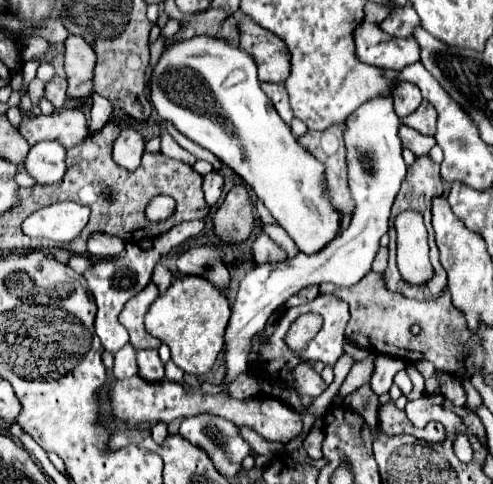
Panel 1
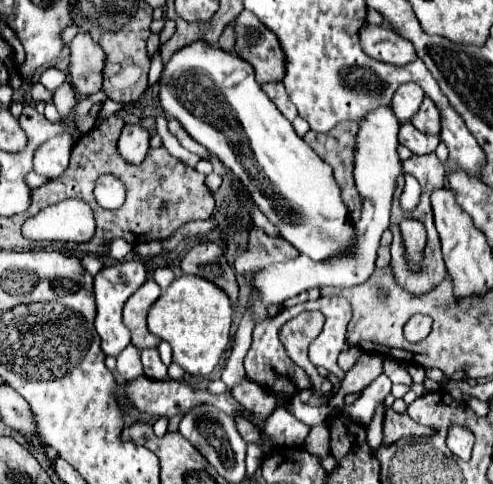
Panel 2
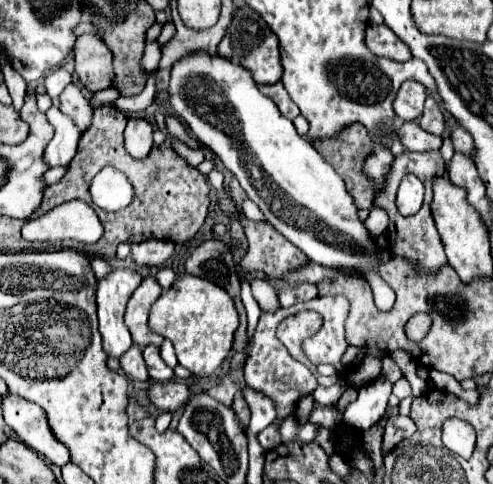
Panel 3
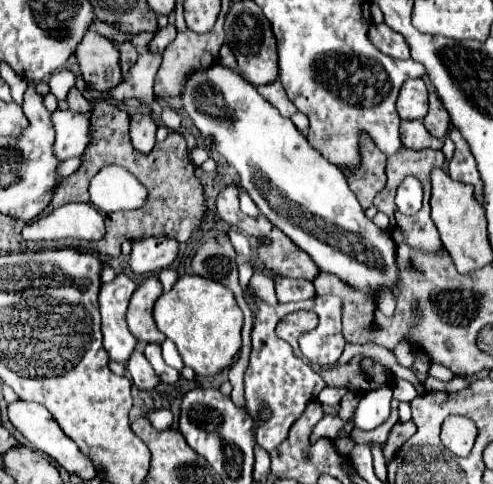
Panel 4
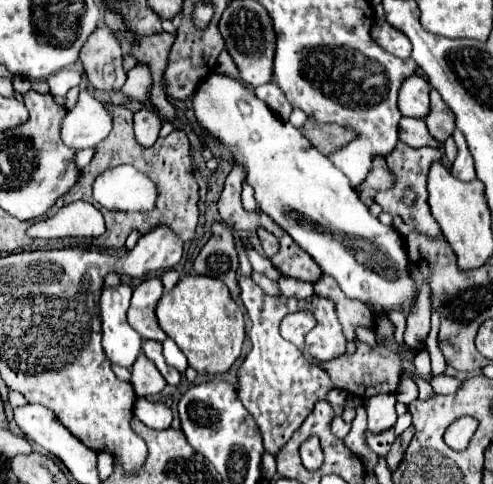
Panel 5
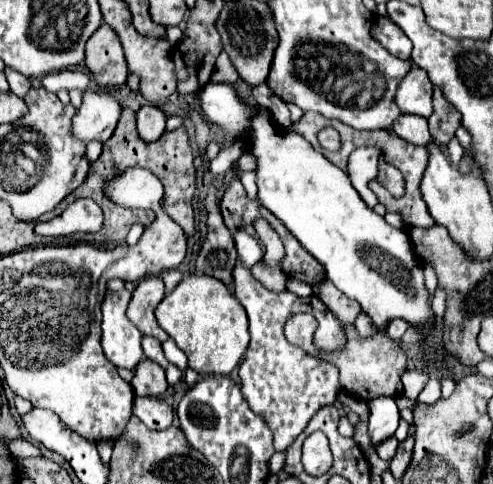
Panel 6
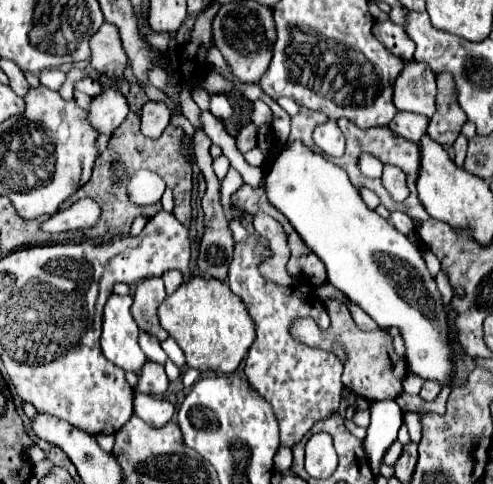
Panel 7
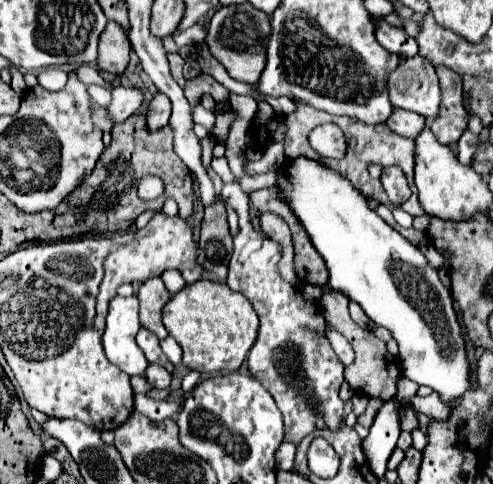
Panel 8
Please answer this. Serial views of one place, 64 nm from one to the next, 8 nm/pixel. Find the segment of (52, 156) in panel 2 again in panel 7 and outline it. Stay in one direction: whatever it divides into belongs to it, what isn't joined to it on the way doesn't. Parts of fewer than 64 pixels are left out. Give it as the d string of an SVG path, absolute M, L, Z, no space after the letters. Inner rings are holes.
M112 86L106 88L102 96L94 98L88 110L88 120L100 134L112 134L112 128L120 126L128 116L128 112L130 112L130 104L126 96Z

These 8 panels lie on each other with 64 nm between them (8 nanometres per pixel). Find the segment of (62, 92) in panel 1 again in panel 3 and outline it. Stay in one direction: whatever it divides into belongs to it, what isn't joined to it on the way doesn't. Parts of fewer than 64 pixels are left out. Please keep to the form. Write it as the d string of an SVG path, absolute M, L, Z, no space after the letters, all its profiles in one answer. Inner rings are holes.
M70 84L62 94L60 94L60 110L64 114L68 114L76 126L80 130L88 130L88 124L92 120L92 106L90 102L84 98L84 94L80 92L80 88L76 84Z

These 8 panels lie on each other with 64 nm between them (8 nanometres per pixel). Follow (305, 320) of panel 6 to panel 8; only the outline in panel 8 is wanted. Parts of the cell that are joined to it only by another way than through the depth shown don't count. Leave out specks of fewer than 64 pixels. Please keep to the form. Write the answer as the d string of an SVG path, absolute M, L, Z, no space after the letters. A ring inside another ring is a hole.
M330 290L323 294L322 299L325 299L325 308L327 313L325 319L330 322L338 332L342 332L354 352L356 352L356 358L354 358L354 364L350 364L346 370L344 370L344 378L346 382L356 390L356 392L362 392L366 396L374 396L374 398L380 398L380 400L392 400L394 394L396 394L396 382L398 378L402 376L400 374L400 360L392 354L386 352L386 344L382 340L378 340L370 330L364 330L360 328L348 314L348 298L335 290Z

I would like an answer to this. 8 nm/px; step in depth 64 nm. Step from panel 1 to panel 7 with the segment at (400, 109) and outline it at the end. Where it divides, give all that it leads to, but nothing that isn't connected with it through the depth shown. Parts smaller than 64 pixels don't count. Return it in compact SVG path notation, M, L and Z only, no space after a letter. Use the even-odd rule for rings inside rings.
M416 60L406 62L400 76L394 80L394 106L432 118L436 112L436 76L432 68Z

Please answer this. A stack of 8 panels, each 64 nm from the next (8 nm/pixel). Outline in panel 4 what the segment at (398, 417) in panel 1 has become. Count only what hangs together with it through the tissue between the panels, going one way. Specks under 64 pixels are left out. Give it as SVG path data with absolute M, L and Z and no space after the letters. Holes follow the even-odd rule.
M414 422L396 424L396 426L392 428L392 432L390 432L390 436L388 436L388 442L386 442L386 446L384 446L384 458L386 458L386 462L390 462L390 460L396 456L398 448L400 448L414 432L416 432Z

